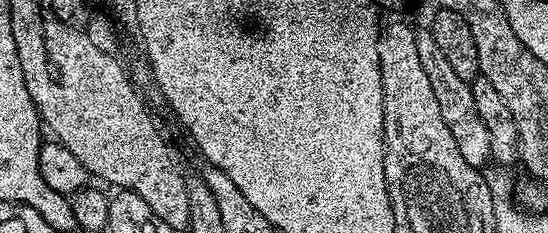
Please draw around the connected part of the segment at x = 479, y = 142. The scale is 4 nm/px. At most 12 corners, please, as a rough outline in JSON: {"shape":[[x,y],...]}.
{"shape":[[431,36],[419,58],[463,160],[492,159],[491,135],[470,83],[447,64]]}

